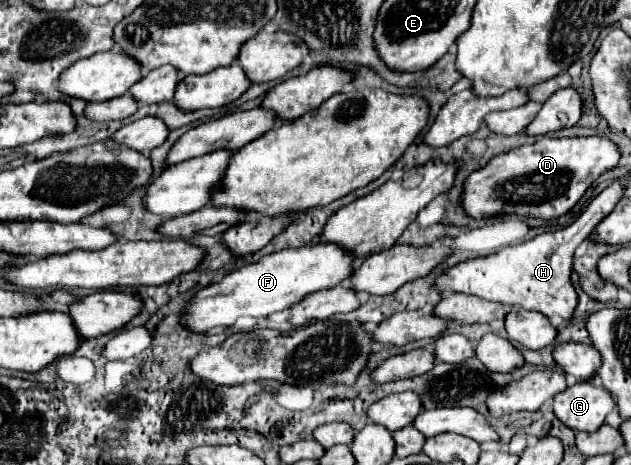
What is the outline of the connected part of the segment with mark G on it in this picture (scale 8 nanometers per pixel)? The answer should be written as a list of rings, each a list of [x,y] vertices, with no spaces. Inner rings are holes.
[[[576,382],[554,396],[554,414],[572,430],[594,432],[604,424],[606,414],[614,408],[614,398],[590,382]]]

